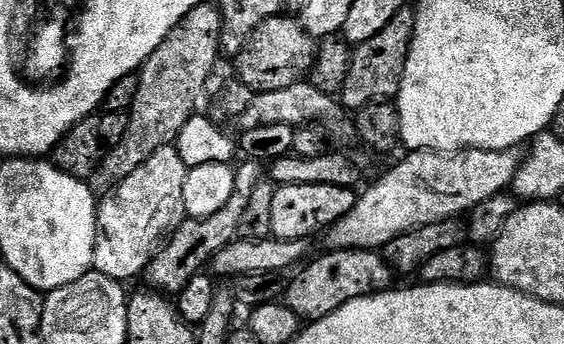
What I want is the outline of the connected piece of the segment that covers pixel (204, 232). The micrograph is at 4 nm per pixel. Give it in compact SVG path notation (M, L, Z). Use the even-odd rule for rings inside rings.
M243 160L234 167L235 183L233 196L229 196L229 204L221 208L221 212L213 212L213 216L204 218L184 218L183 223L166 239L165 245L156 253L147 266L145 278L152 282L156 291L167 296L178 296L194 277L204 273L203 265L210 263L229 243L239 238L239 225L249 199L253 197L253 188L264 181L265 166L261 162Z

